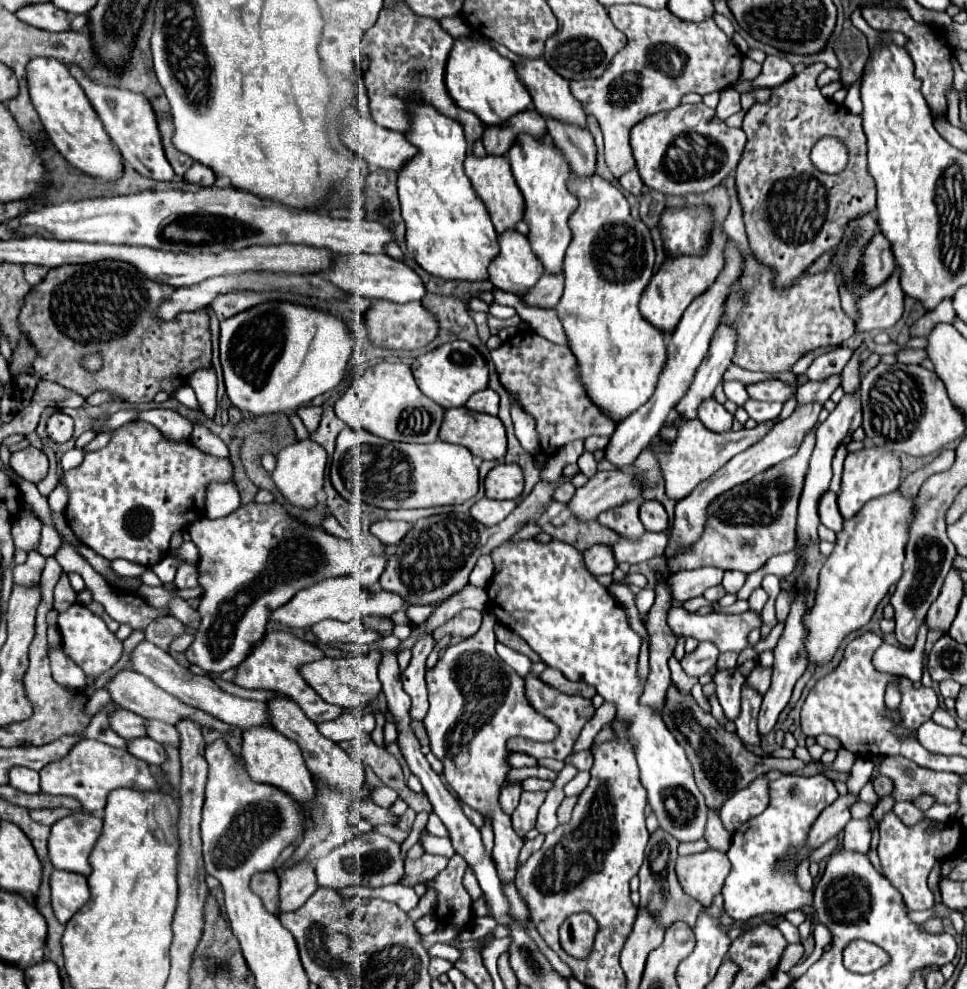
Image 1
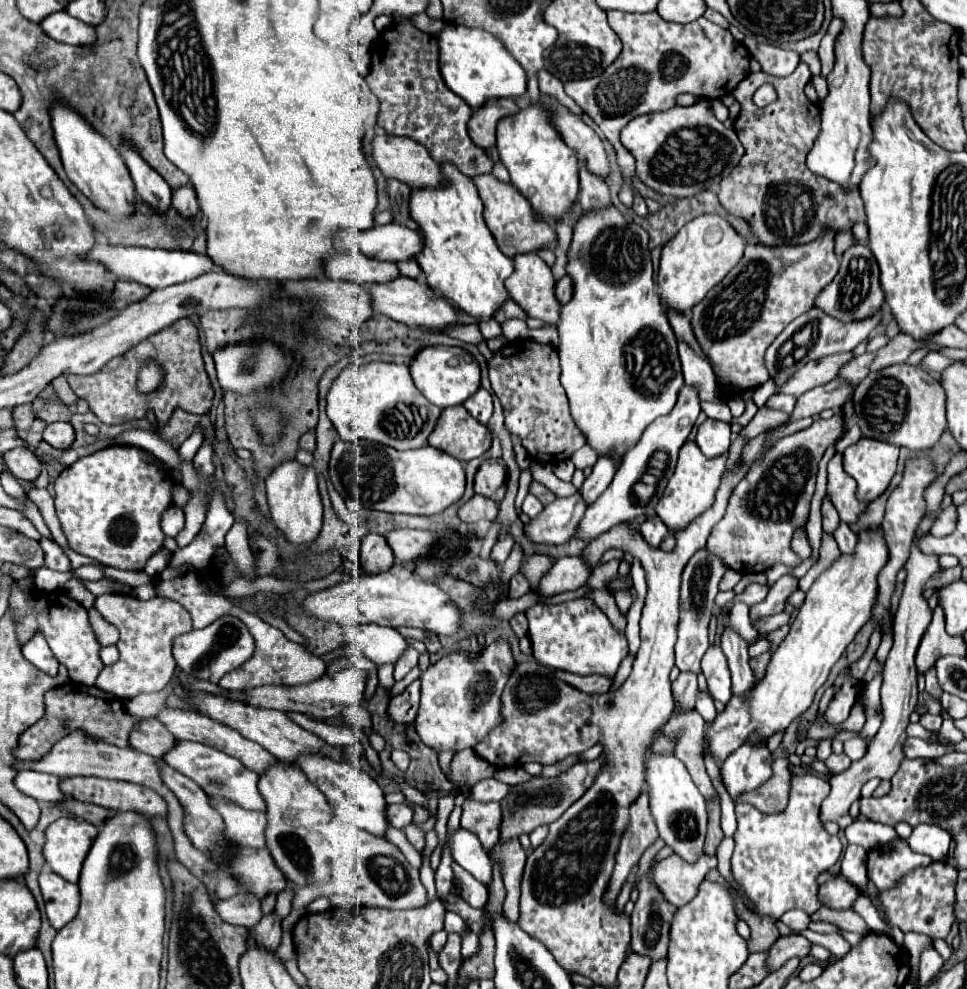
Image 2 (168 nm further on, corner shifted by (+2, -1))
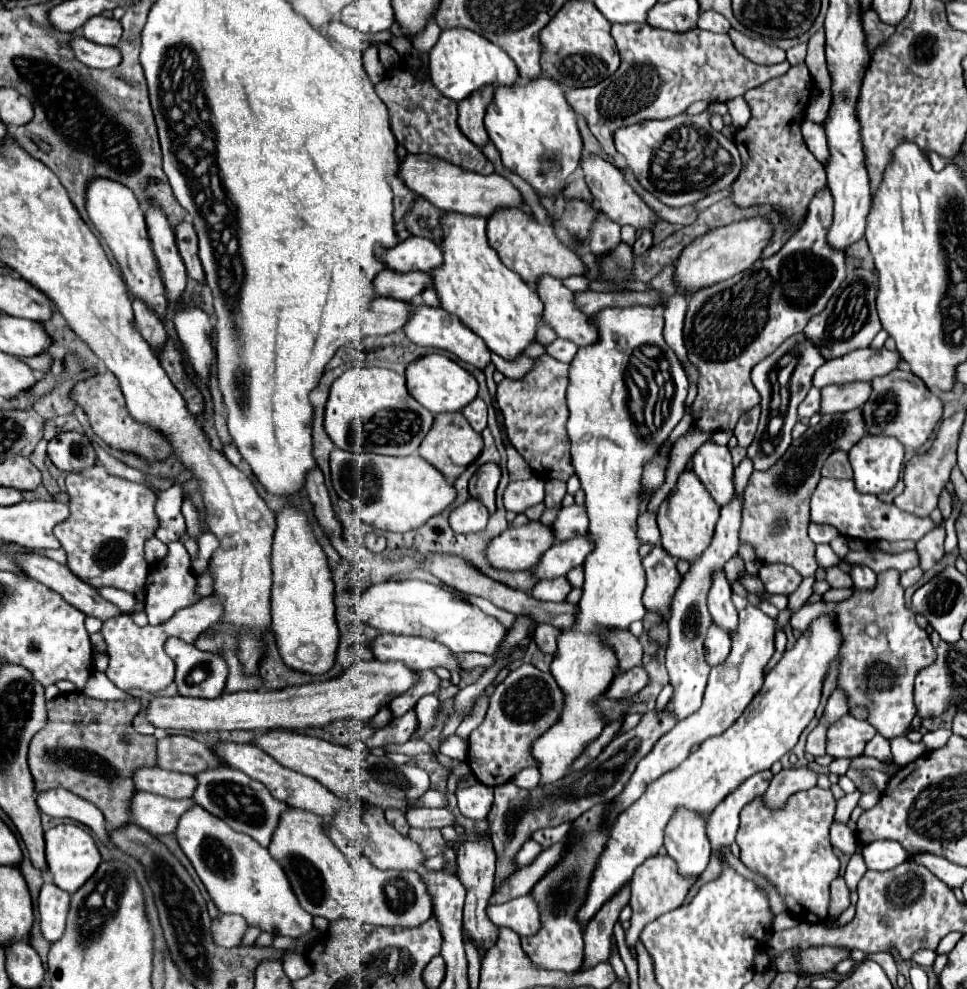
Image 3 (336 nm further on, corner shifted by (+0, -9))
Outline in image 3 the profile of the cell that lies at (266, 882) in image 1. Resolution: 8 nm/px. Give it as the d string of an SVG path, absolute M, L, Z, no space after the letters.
M221 914L221 916L213 918L211 928L213 928L213 938L219 946L233 948L233 946L241 944L249 924L239 914Z

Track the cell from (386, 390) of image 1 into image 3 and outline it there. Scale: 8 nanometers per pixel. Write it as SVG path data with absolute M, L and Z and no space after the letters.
M387 368L345 370L329 390L325 432L333 444L347 452L373 452L387 456L415 454L433 426L435 416L425 410L405 386L405 376Z

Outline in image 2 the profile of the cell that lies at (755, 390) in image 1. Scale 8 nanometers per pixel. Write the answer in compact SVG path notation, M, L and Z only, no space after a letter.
M843 352L843 354L833 354L833 356L825 356L821 360L813 360L807 362L805 366L801 366L801 370L795 372L795 376L783 386L783 394L793 394L793 396L801 396L803 392L827 384L833 378L837 378L841 366L845 366L851 358L855 358L853 352Z

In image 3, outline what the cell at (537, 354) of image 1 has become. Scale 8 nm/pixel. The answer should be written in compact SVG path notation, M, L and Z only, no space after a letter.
M543 354L535 358L533 368L519 380L503 378L497 384L497 402L505 414L505 426L511 444L527 460L539 478L567 480L575 468L569 452L569 436L565 430L567 422L567 364Z

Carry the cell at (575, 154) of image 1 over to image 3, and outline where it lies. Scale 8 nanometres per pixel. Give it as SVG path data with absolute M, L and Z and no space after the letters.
M597 212L597 218L593 220L593 224L589 228L589 240L587 240L591 246L591 252L595 256L601 252L607 252L619 240L621 240L619 238L619 224L613 222L607 214Z

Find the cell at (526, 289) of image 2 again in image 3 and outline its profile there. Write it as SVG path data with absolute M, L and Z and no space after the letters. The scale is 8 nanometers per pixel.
M543 276L537 282L537 294L545 304L541 314L541 324L555 330L559 338L571 340L577 346L587 346L595 342L597 330L587 322L589 318L577 310L573 302L573 292L553 276Z

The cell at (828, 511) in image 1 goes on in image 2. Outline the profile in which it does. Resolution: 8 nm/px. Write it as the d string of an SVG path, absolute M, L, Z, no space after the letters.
M841 522L839 528L835 530L835 542L837 542L841 554L853 554L855 544L857 544L857 536L849 530L849 526L845 522Z

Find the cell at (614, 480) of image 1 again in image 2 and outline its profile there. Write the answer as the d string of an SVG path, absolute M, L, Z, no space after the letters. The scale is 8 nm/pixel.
M575 492L569 498L559 498L559 500L551 502L549 506L545 506L541 510L539 518L533 518L533 520L529 520L525 524L525 536L535 544L563 544L563 542L567 542L567 540L571 540L575 536L577 524L581 522L585 510L587 510L587 506L585 506L579 492Z

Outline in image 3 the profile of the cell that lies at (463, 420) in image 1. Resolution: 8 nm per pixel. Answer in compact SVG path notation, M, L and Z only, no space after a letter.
M461 412L435 416L435 422L433 422L427 438L423 438L423 442L419 446L419 454L429 464L433 464L435 468L439 468L439 472L443 472L443 476L447 480L455 480L459 474L463 474L465 468L481 454L481 450L483 450L483 438L481 438L481 434L477 434L469 426L469 422L463 418Z

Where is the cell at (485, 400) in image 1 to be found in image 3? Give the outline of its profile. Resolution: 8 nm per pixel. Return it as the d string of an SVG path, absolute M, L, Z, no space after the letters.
M475 398L469 406L465 406L463 416L469 420L475 432L483 432L487 428L487 404L481 398Z

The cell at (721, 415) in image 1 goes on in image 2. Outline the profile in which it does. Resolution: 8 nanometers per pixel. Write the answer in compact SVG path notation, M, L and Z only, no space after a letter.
M707 418L697 432L697 446L705 454L705 458L717 458L729 450L729 436L731 436L731 426L727 422L711 420Z

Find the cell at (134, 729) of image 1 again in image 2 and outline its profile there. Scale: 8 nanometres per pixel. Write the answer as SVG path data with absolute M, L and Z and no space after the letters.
M155 718L143 720L131 732L131 748L153 758L163 758L163 754L169 750L169 746L173 746L173 742L177 742L177 738L173 738L165 724Z

